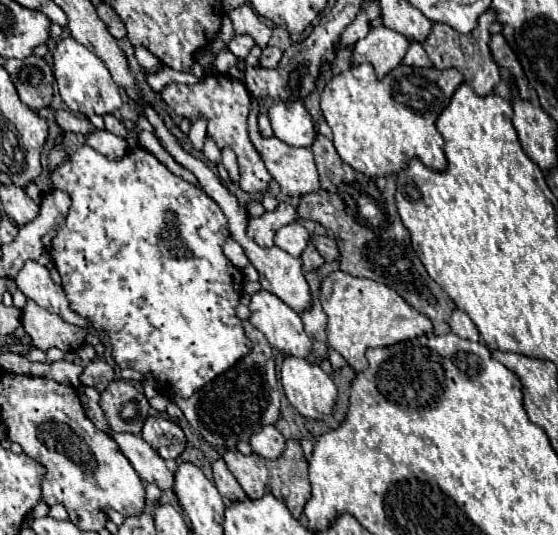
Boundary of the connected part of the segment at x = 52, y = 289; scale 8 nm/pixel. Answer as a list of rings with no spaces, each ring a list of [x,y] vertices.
[[[28,261],[20,273],[16,275],[16,285],[18,289],[32,301],[36,301],[40,307],[48,309],[48,311],[56,311],[64,321],[68,323],[74,323],[74,325],[80,325],[84,329],[92,329],[90,321],[82,319],[80,315],[76,315],[70,305],[68,305],[68,299],[62,291],[62,287],[58,287],[52,279],[50,279],[50,273],[44,265],[36,263],[36,261]]]

